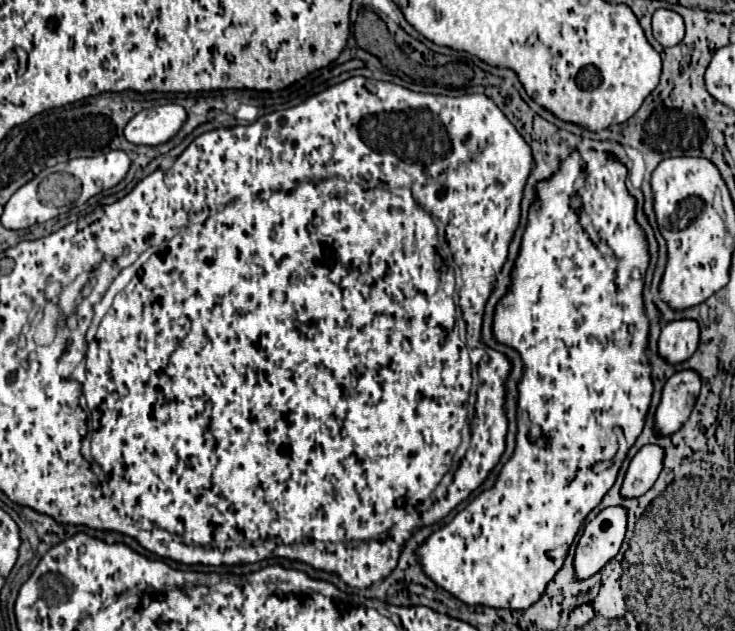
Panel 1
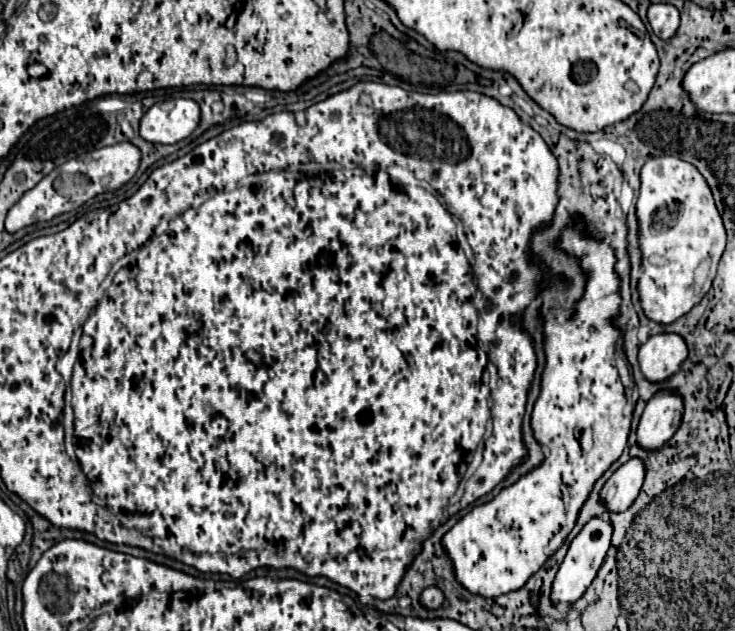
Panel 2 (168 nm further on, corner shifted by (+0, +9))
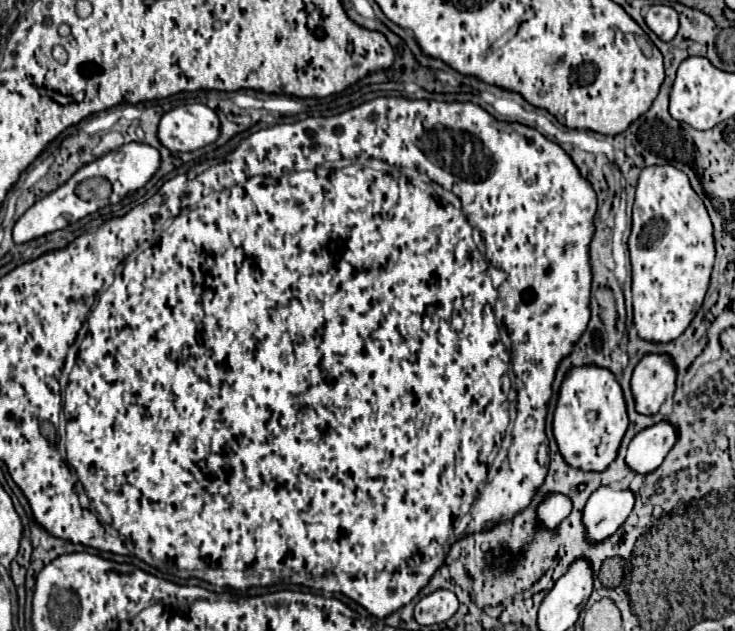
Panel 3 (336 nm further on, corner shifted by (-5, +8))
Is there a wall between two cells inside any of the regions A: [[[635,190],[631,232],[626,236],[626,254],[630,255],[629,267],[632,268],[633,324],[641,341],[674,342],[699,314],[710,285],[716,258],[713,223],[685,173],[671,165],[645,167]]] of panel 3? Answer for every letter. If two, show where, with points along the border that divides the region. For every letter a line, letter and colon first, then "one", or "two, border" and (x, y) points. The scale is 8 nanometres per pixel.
A: one

